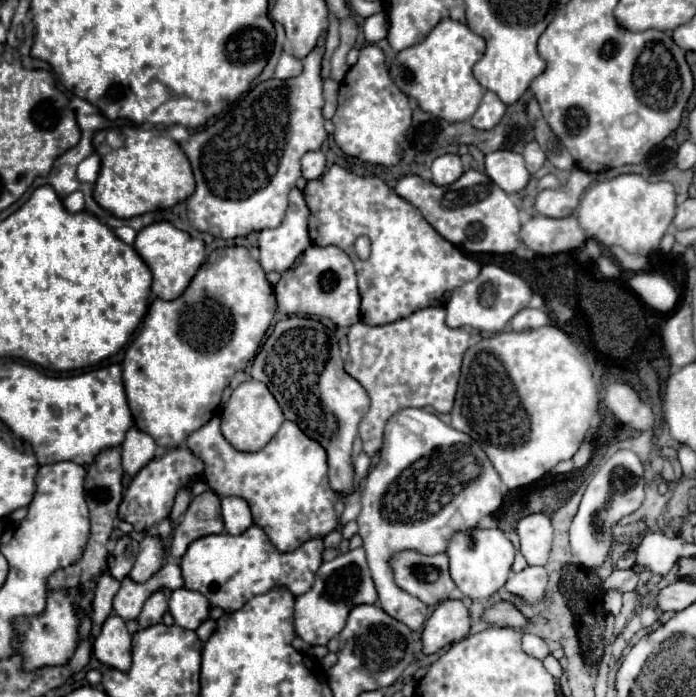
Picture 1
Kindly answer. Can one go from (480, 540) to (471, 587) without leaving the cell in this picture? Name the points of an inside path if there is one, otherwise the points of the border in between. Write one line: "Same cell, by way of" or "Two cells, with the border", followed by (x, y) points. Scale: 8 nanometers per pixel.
Same cell, by way of (471, 574)

